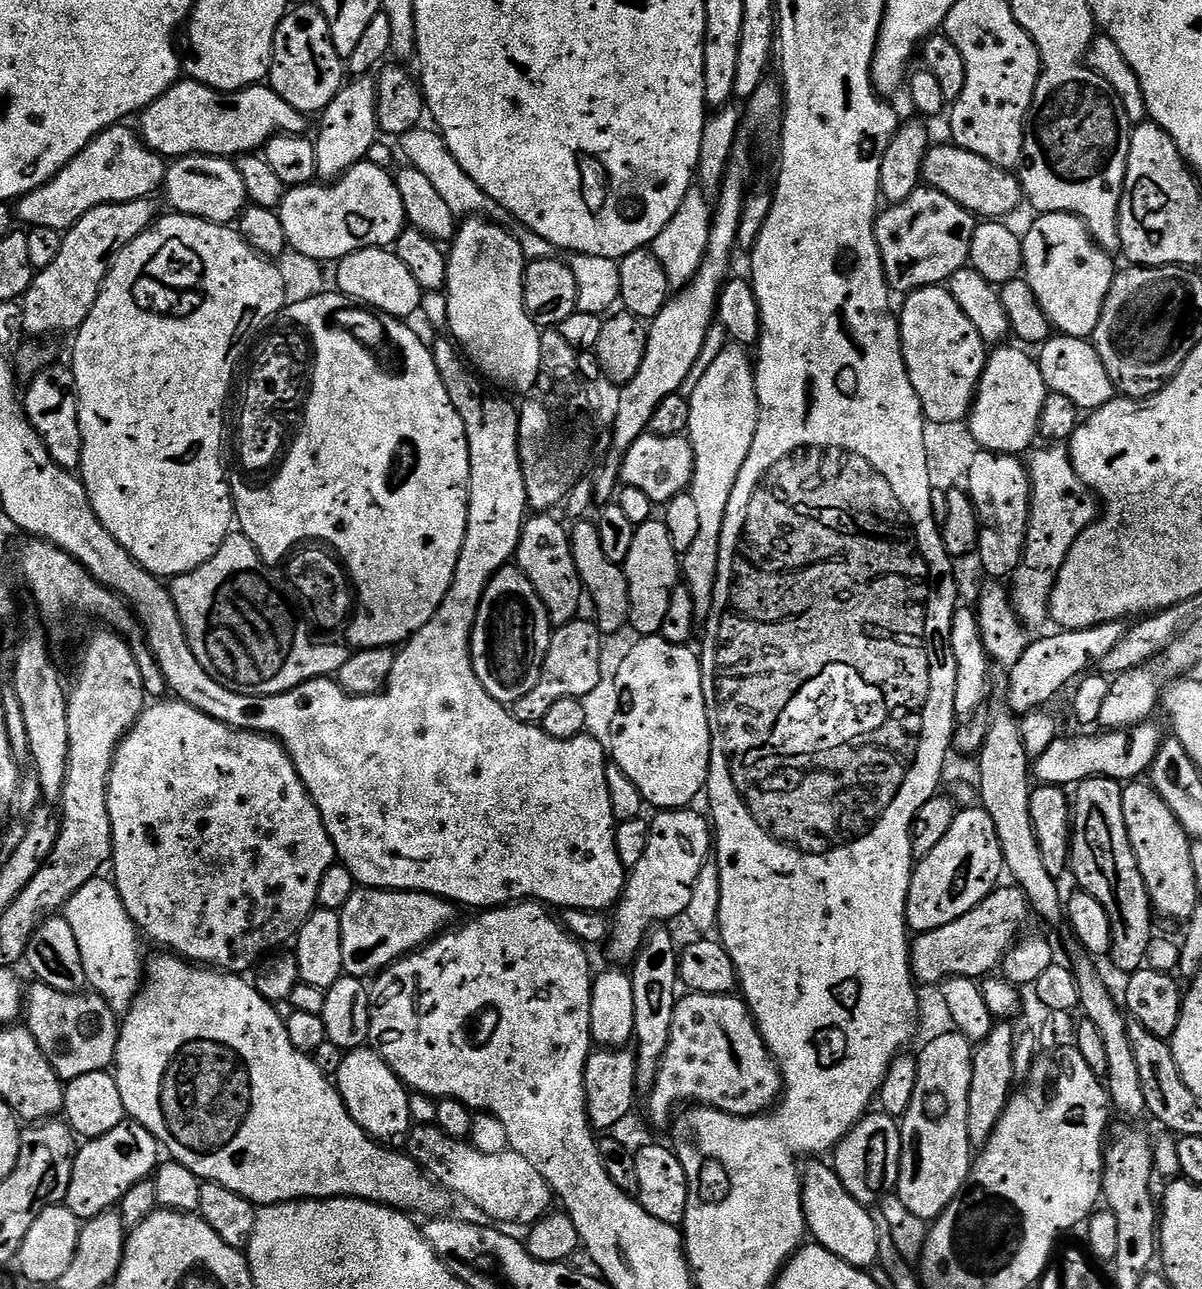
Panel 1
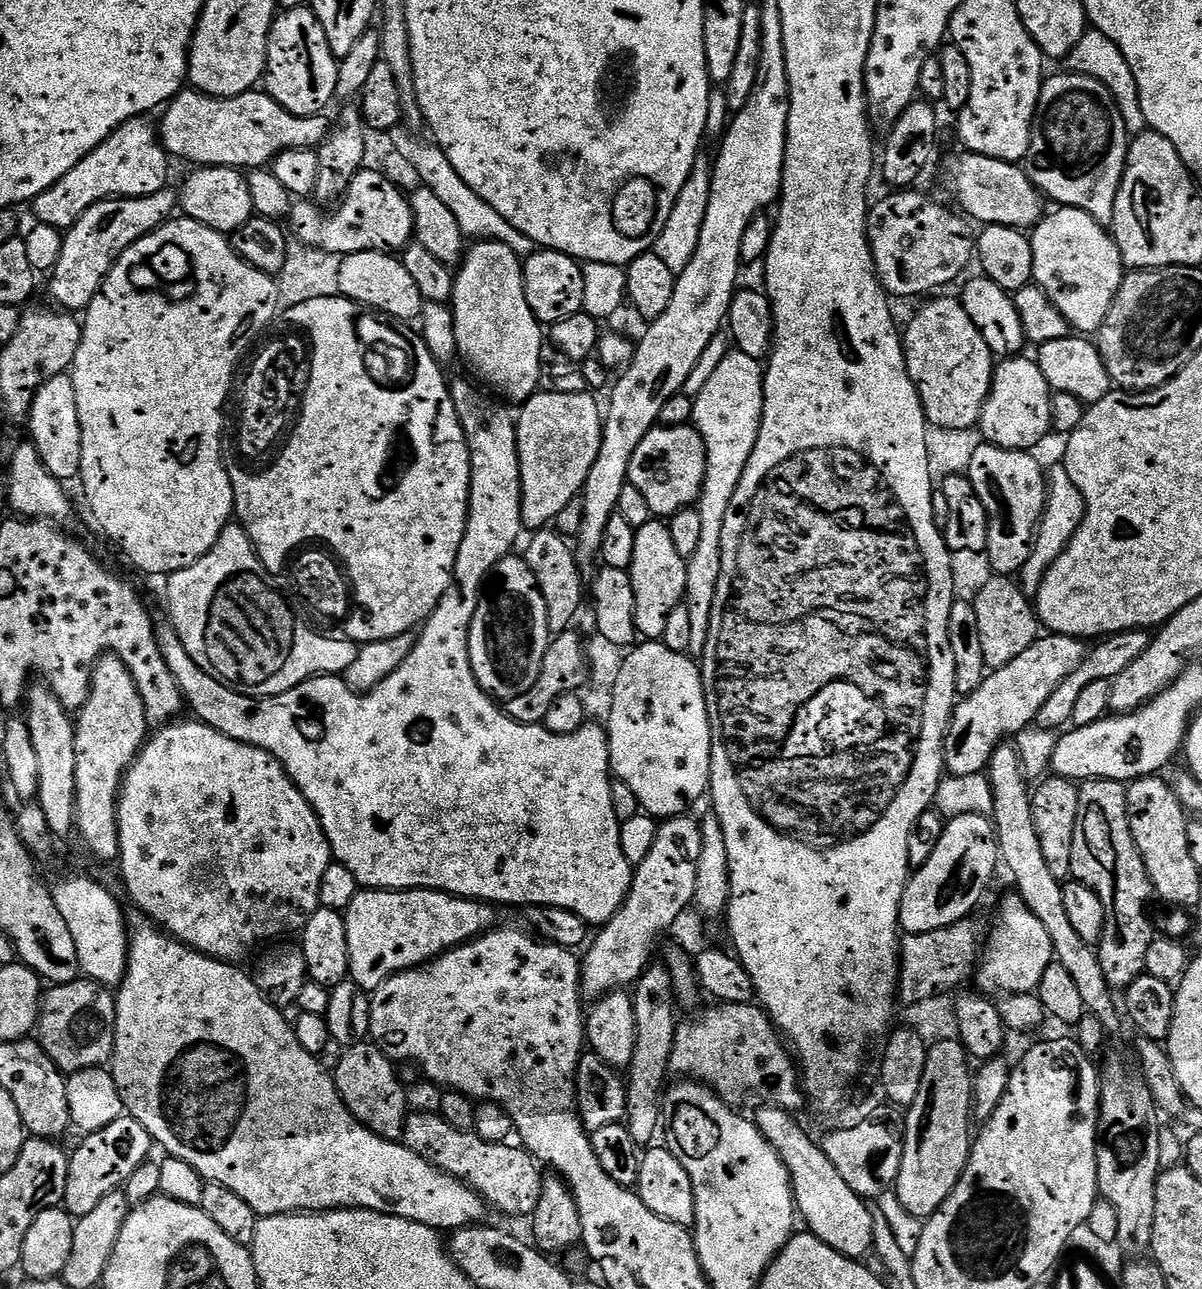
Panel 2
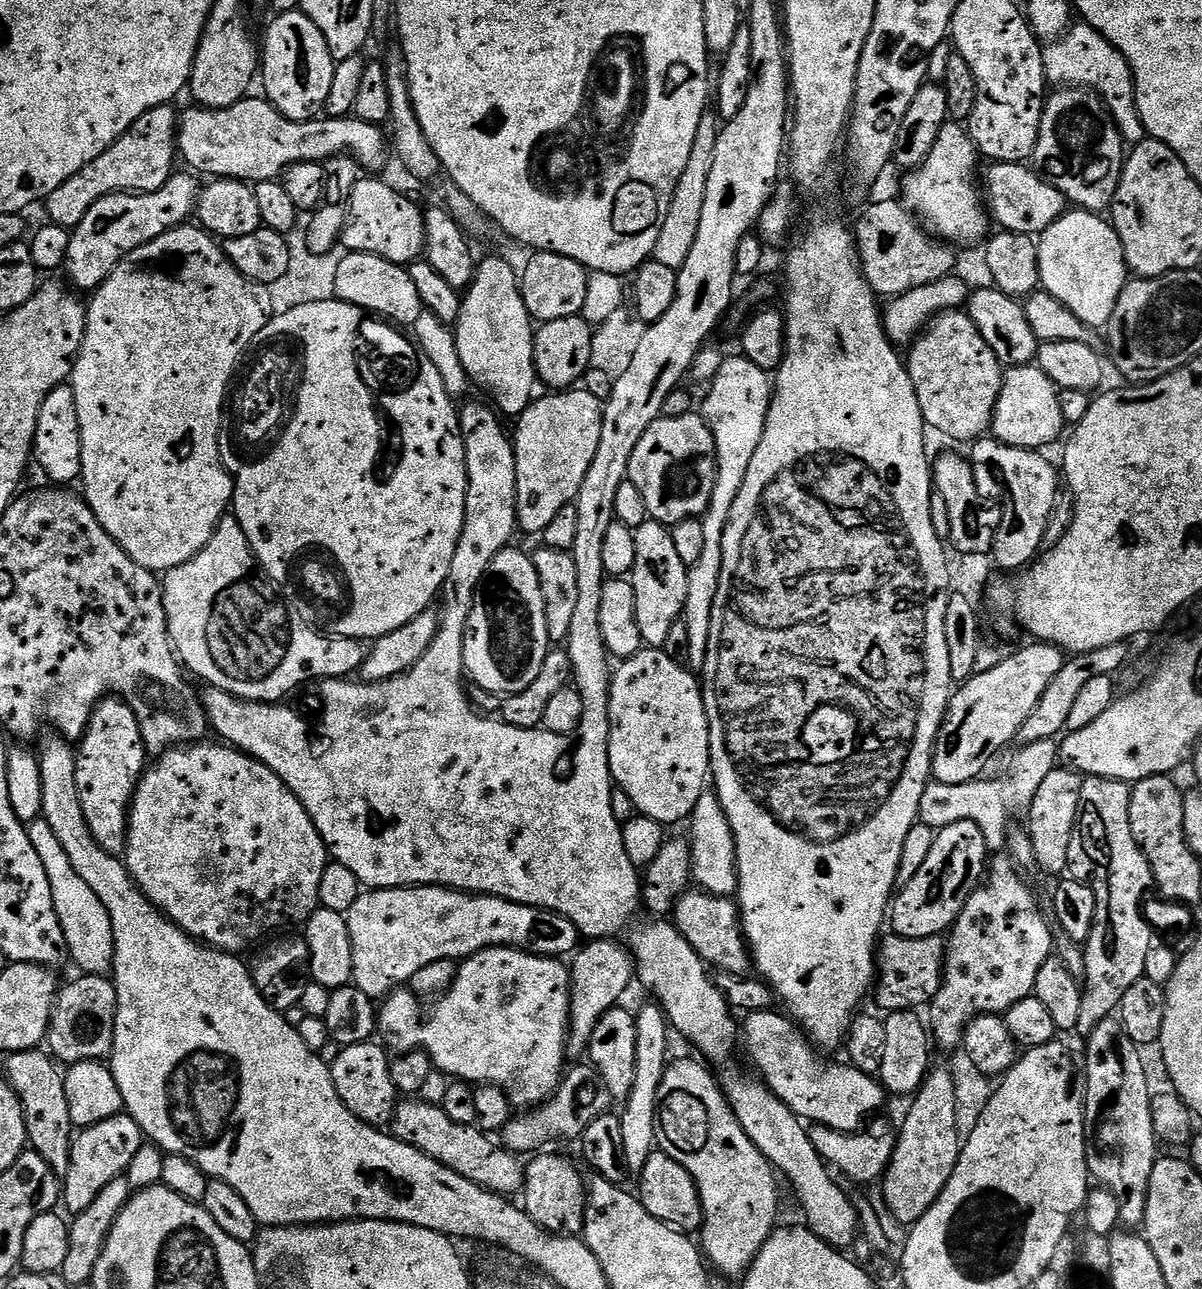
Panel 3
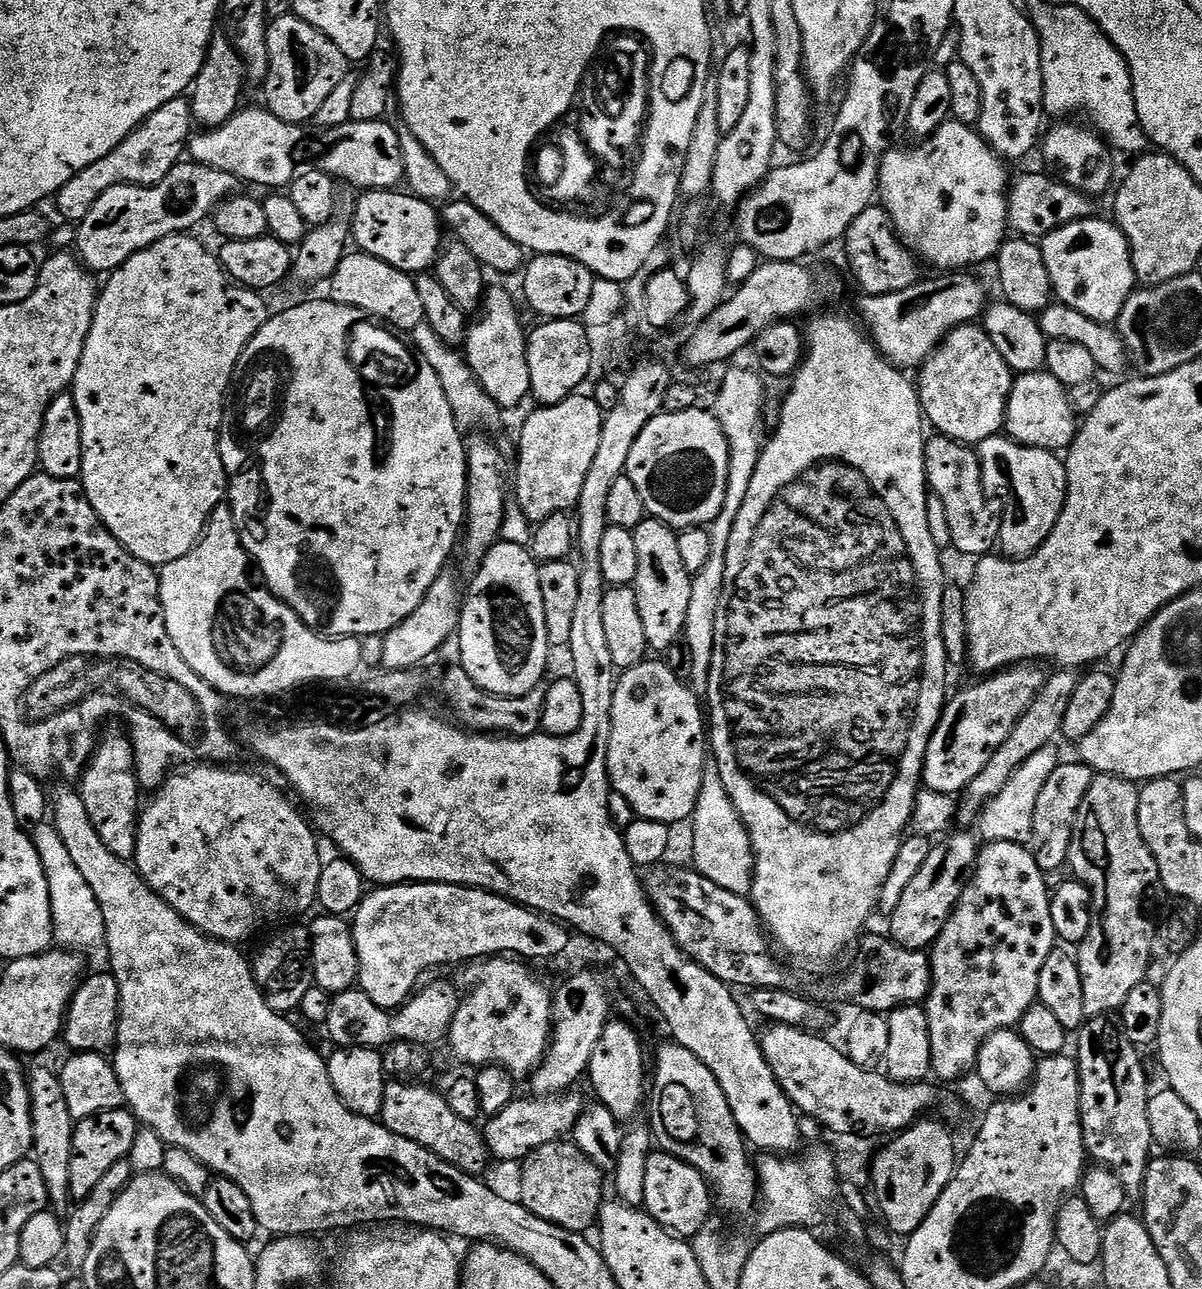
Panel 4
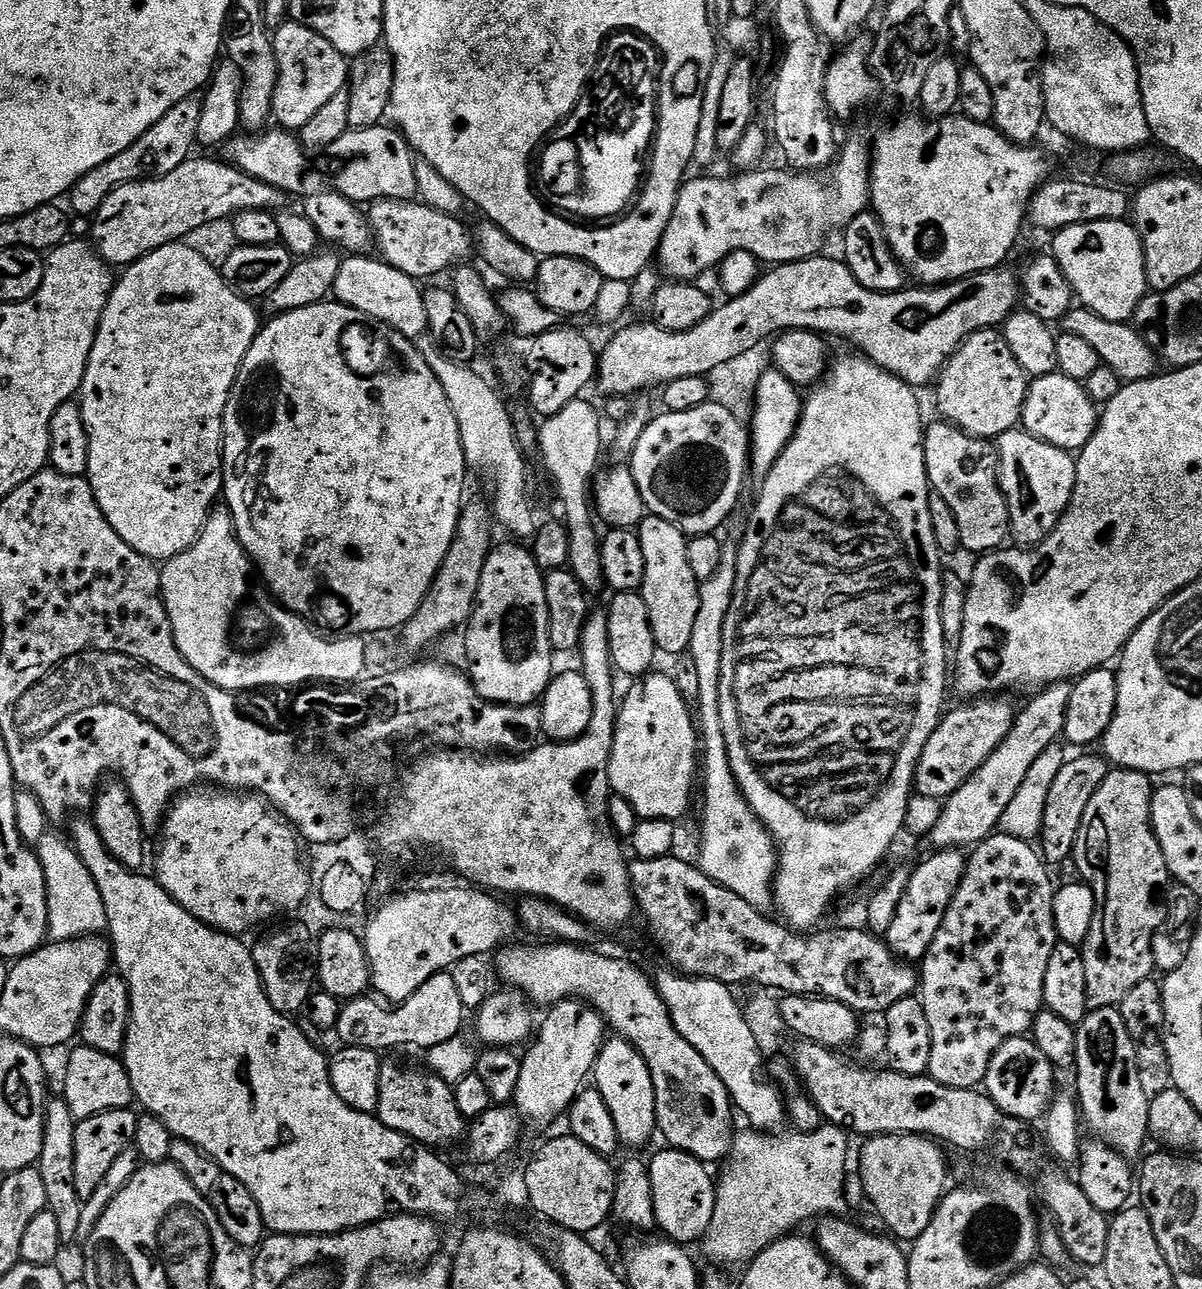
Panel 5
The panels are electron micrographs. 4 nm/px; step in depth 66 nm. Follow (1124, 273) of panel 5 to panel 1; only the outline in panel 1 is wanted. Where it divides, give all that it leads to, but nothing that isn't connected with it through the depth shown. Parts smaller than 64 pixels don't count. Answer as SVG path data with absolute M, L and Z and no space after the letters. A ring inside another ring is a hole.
M1045 212L1035 217L1037 220L1023 233L1024 271L1030 290L1034 290L1034 298L1042 306L1049 325L1057 333L1066 336L1091 337L1092 331L1098 326L1098 318L1102 314L1102 306L1108 297L1112 279L1117 274L1117 265L1112 265L1113 257L1105 252L1093 240L1088 227L1077 216L1069 212Z

